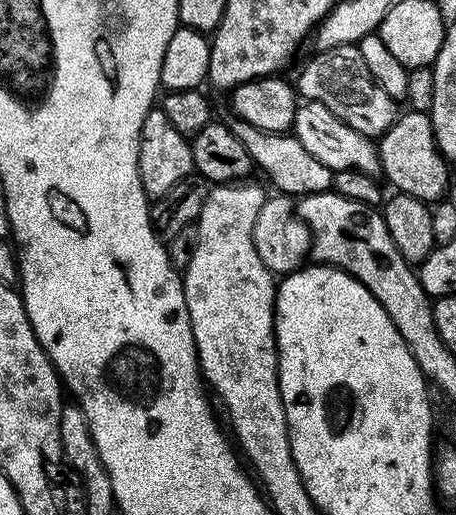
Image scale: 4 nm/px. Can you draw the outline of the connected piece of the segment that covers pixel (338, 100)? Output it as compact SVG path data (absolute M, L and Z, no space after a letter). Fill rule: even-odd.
M359 45L339 46L313 55L300 70L299 97L330 108L335 118L350 124L350 128L354 128L354 132L362 132L362 136L376 140L385 134L396 122L398 102L378 88L374 76L370 76L366 64L362 64Z

